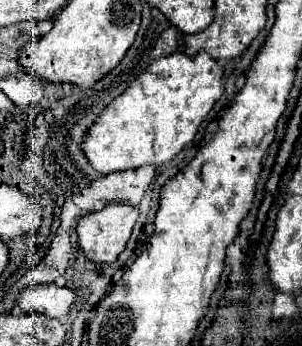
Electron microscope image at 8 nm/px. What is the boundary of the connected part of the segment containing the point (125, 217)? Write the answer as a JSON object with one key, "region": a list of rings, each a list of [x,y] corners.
{"region":[[[110,202],[110,204],[106,204],[104,210],[84,216],[76,228],[78,242],[80,242],[80,248],[84,250],[84,256],[96,264],[116,262],[132,236],[132,228],[134,228],[136,220],[138,220],[138,210],[124,202]]]}

